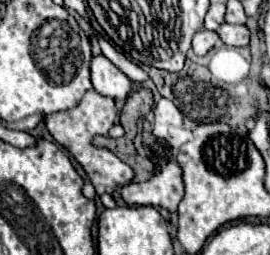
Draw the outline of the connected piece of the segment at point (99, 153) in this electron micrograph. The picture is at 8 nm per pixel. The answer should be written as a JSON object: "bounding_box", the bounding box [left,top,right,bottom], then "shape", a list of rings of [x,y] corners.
{"bounding_box":[44,89,134,195],"shape":[[[90,89],[86,91],[84,99],[70,111],[58,111],[58,113],[50,113],[44,117],[44,125],[50,131],[50,135],[54,137],[54,141],[58,145],[62,145],[64,149],[70,151],[70,155],[82,165],[82,169],[86,171],[86,175],[90,177],[92,185],[96,187],[98,195],[104,193],[114,193],[116,187],[124,187],[132,181],[134,171],[122,163],[112,151],[108,149],[98,149],[92,145],[92,139],[96,135],[104,135],[108,137],[110,127],[114,125],[114,121],[118,119],[118,109],[116,109],[116,101],[112,97],[104,97],[98,91]]]}

